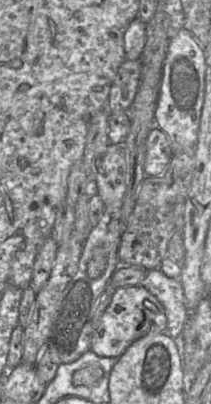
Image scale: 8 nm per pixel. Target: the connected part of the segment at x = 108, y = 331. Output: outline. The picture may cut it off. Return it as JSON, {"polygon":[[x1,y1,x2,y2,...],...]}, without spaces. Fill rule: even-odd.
{"polygon":[[143,286,117,288,98,327,93,331,90,349,100,357,119,358,136,340,150,333,165,333,167,318,158,299]]}

